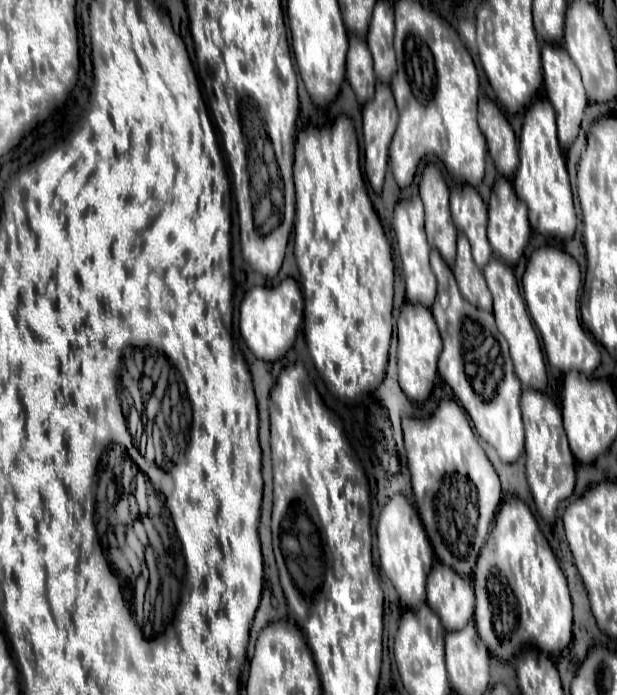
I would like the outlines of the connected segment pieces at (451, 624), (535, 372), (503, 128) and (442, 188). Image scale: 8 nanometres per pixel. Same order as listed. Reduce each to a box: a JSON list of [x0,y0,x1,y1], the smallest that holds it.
[[427,562,473,630],[483,260,547,392],[477,98,517,180],[419,164,457,266]]

